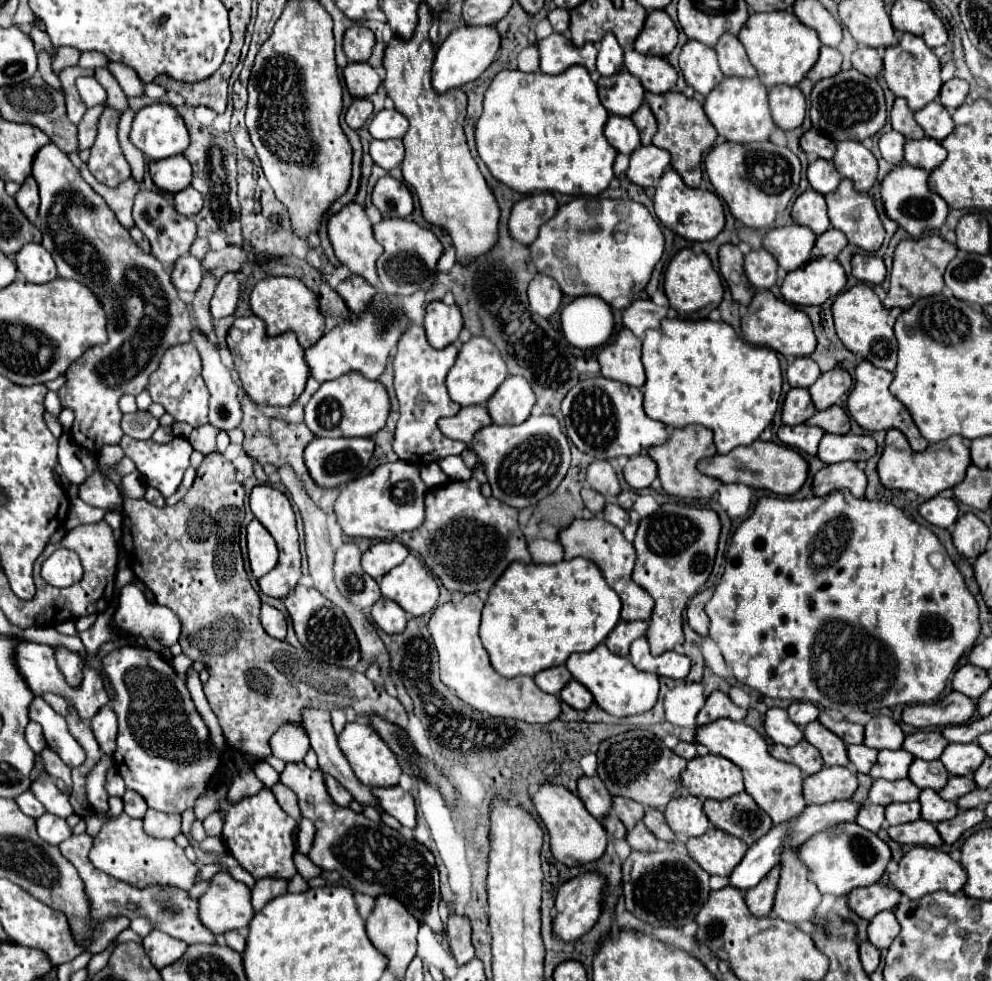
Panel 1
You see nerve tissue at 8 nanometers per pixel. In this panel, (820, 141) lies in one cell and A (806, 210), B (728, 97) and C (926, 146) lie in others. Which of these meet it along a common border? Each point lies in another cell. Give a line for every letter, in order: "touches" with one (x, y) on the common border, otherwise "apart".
A: apart
B: apart
C: apart

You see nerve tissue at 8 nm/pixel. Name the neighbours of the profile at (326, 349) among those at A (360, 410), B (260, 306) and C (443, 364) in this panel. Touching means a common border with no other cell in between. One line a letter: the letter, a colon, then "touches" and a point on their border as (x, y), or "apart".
A: touches (349, 372)
B: touches (318, 340)
C: touches (400, 338)

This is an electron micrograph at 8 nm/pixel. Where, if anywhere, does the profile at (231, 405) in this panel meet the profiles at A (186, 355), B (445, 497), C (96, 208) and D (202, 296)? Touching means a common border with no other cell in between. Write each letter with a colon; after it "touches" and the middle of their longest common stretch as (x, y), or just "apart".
A: touches (202, 378)
B: apart
C: touches (191, 328)
D: touches (198, 327)

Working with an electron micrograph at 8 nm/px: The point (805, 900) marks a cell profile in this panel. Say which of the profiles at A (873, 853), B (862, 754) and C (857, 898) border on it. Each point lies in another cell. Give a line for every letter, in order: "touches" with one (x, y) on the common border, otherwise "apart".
A: touches (807, 873)
B: apart
C: apart

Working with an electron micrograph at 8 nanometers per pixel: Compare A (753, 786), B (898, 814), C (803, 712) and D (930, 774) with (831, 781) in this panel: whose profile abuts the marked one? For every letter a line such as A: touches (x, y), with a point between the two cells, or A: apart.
A: touches (802, 791)
B: apart
C: apart
D: apart

